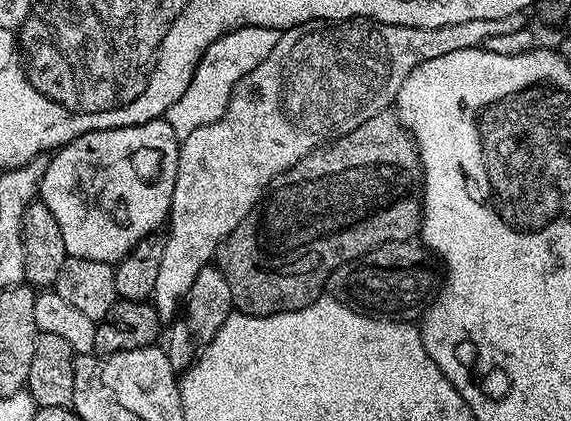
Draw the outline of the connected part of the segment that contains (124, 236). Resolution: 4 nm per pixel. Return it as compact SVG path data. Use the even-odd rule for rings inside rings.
M158 119L139 123L138 125L128 125L118 129L92 129L82 137L76 137L74 141L68 141L56 150L49 157L49 166L43 175L43 183L39 190L40 200L44 201L47 207L51 207L51 215L55 215L55 220L59 223L59 232L63 234L63 247L70 257L79 259L95 259L96 261L107 261L116 263L133 250L133 245L143 239L149 233L158 232L166 224L171 207L171 199L175 191L175 175L177 174L177 160L179 159L179 138L175 135L172 124L168 120Z

